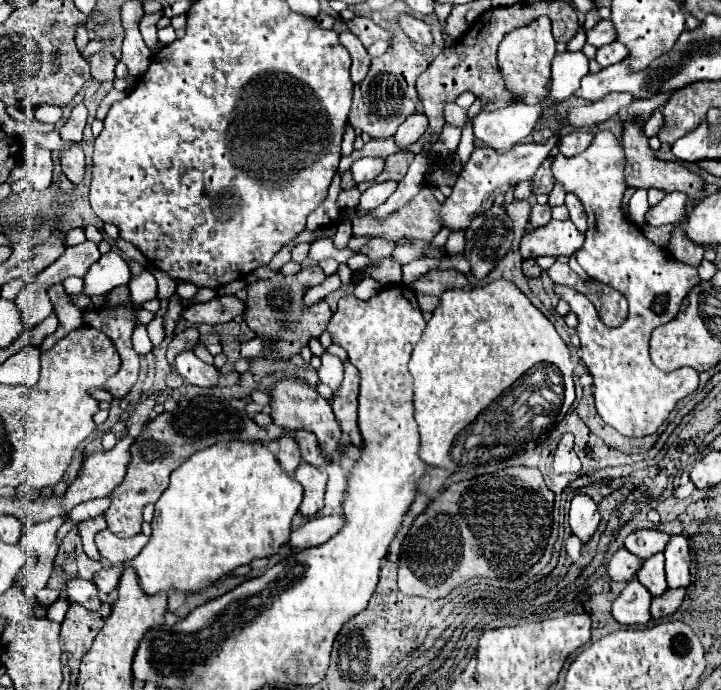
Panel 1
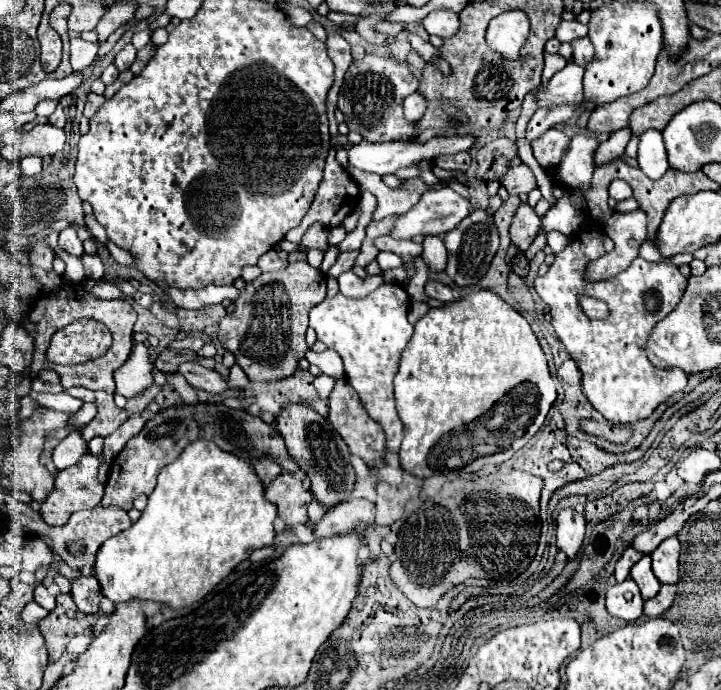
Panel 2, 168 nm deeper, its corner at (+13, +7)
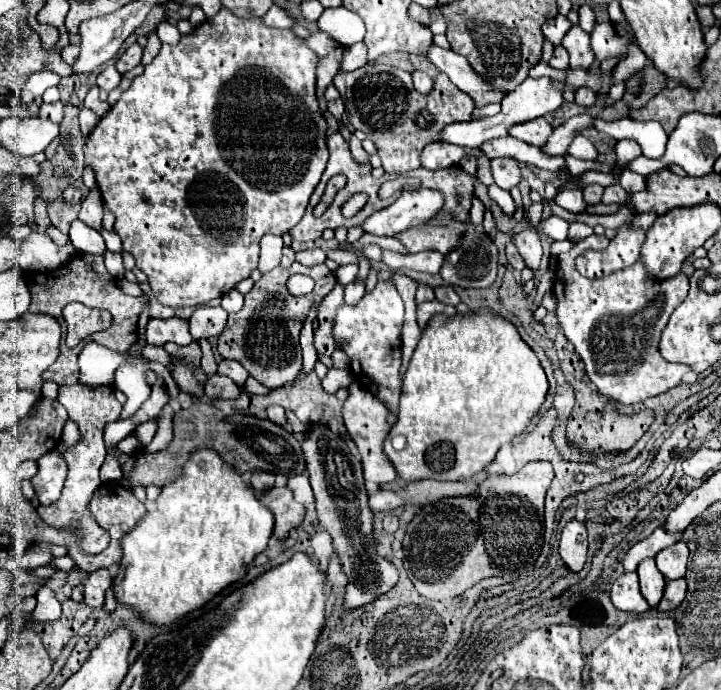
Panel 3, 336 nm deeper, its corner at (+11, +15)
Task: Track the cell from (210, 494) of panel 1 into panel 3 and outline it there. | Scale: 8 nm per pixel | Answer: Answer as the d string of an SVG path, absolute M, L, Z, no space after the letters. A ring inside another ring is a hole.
M210 447L194 449L186 465L182 465L180 475L160 489L156 511L146 513L134 529L122 537L122 557L114 575L116 599L138 609L146 621L156 625L170 625L184 613L202 607L224 587L242 579L248 563L268 547L274 515L264 507L266 505L262 505L248 481L238 469L226 463L218 451Z

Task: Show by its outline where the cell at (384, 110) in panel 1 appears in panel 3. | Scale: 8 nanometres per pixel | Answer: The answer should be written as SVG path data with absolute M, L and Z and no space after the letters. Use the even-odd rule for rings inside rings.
M366 63L356 71L342 71L334 77L334 87L340 91L344 101L348 123L354 129L364 131L366 137L376 141L376 147L380 147L380 159L386 173L418 169L420 151L438 139L442 127L454 121L470 121L474 109L474 99L458 91L450 79L446 79L446 89L436 89L432 91L434 95L420 95L412 87L412 75L390 65Z

